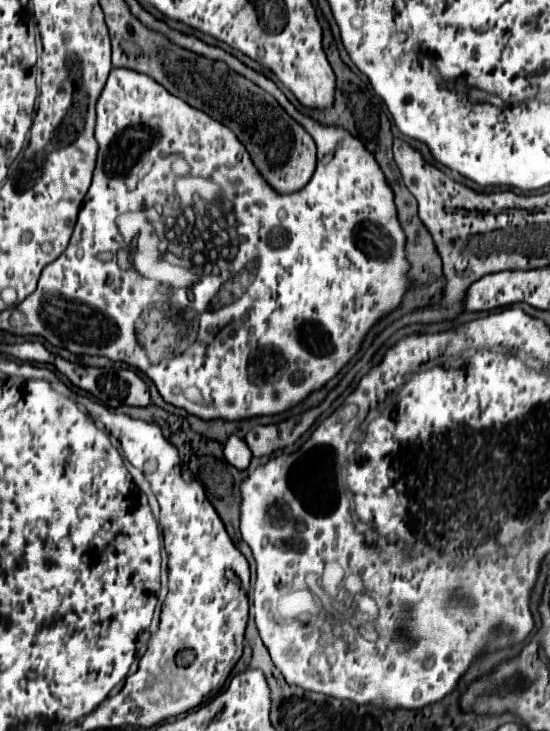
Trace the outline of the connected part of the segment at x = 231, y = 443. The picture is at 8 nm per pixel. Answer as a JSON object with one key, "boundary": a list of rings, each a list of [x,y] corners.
{"boundary":[[[230,436],[230,438],[226,440],[226,444],[224,444],[224,456],[226,456],[226,460],[228,460],[234,468],[238,468],[238,470],[246,470],[248,464],[250,464],[250,460],[252,460],[250,448],[248,448],[246,442],[240,440],[238,436]]]}

